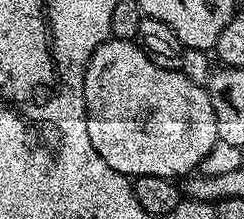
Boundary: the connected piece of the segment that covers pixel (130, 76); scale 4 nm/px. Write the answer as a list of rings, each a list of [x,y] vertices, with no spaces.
[[[110,37],[99,45],[99,49],[95,49],[95,53],[91,53],[91,61],[85,70],[85,116],[87,117],[87,137],[91,137],[91,145],[95,145],[95,153],[99,153],[99,157],[103,157],[103,161],[107,161],[111,169],[130,177],[146,175],[147,177],[167,177],[171,180],[176,180],[177,175],[188,177],[200,168],[197,166],[201,162],[204,164],[208,160],[211,149],[219,142],[215,125],[215,109],[211,105],[208,90],[202,84],[189,80],[180,69],[172,71],[155,65],[155,61],[151,61],[151,57],[147,57],[147,53],[143,53],[143,49],[138,47],[136,42],[128,39]]]

